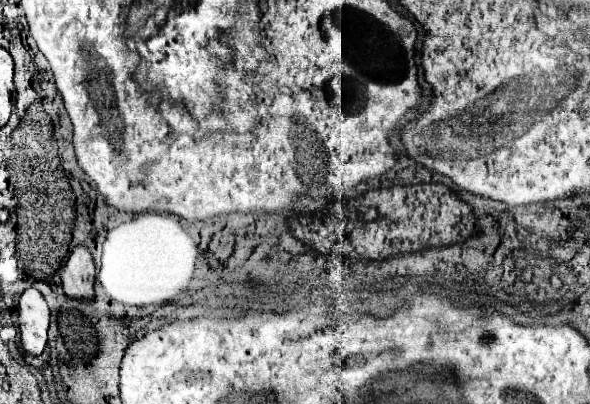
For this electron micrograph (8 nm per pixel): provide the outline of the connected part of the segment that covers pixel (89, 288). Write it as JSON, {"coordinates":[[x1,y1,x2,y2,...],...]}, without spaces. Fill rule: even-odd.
{"coordinates":[[76,246,68,262,64,264,60,278,66,296,90,302,94,298,94,278,96,278,96,268,90,250,84,246]]}

